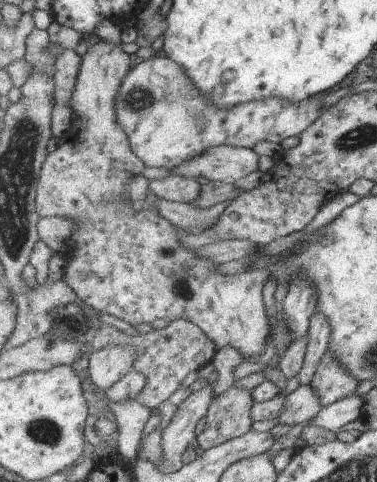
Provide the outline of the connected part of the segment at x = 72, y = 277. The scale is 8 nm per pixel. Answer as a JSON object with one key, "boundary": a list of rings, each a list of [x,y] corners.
{"boundary":[[[100,39],[94,45],[88,46],[88,52],[82,55],[82,68],[80,68],[80,76],[78,76],[78,86],[75,86],[71,101],[71,108],[74,113],[70,132],[66,134],[66,140],[68,141],[49,155],[43,166],[41,179],[38,185],[36,208],[38,208],[41,217],[67,216],[77,222],[77,232],[70,240],[69,244],[71,254],[69,255],[67,266],[63,269],[65,282],[76,292],[78,299],[86,301],[101,313],[113,314],[132,325],[145,322],[158,326],[176,319],[190,319],[206,331],[206,334],[217,344],[218,349],[234,346],[234,348],[238,349],[243,355],[244,361],[254,362],[267,358],[271,353],[270,339],[272,337],[270,320],[268,320],[268,306],[266,306],[266,300],[264,300],[264,290],[266,290],[266,282],[268,282],[271,272],[252,271],[248,272],[248,274],[238,273],[232,276],[221,276],[218,272],[214,272],[214,268],[216,268],[216,266],[214,266],[216,265],[215,263],[210,263],[203,259],[201,260],[194,254],[197,250],[187,251],[182,248],[182,244],[180,244],[181,236],[176,236],[177,226],[166,217],[160,215],[155,207],[150,210],[144,208],[144,210],[140,211],[140,214],[134,214],[134,208],[132,208],[128,189],[126,188],[132,178],[138,175],[144,176],[144,166],[146,164],[140,156],[134,152],[127,130],[119,123],[119,118],[117,117],[117,96],[122,83],[131,71],[130,68],[132,68],[132,58],[130,58],[130,54],[126,54],[126,50],[124,50],[122,44],[123,43],[112,44],[112,42],[106,42],[106,40]]]}

